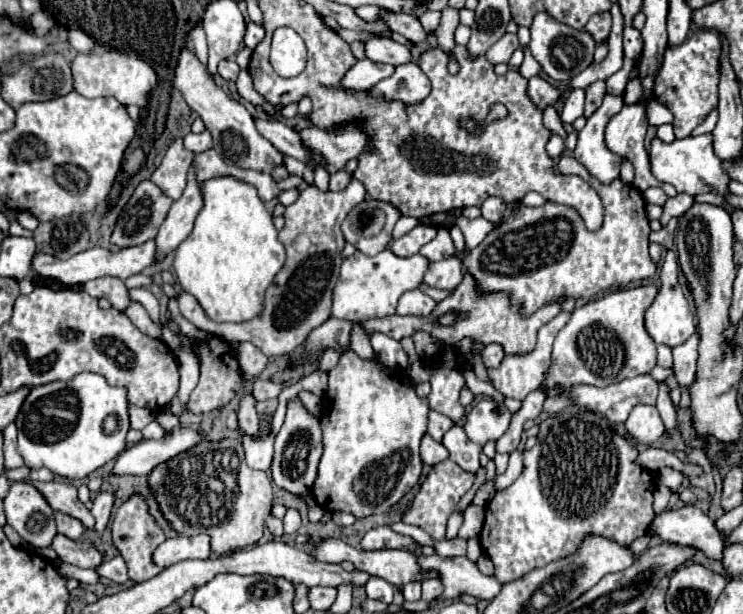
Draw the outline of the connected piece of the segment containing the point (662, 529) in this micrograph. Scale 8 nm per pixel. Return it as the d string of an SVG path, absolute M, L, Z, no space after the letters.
M687 504L681 510L667 510L659 514L651 522L649 530L653 530L665 542L693 546L711 560L723 560L723 534L711 526L709 516L697 506Z

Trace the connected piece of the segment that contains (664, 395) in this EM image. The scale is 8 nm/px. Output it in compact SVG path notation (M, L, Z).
M659 382L659 398L657 398L657 410L665 422L665 428L671 432L675 428L675 420L677 420L677 410L669 398L669 386L667 382Z

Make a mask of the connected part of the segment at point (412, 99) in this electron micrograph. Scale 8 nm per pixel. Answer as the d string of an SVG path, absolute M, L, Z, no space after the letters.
M413 62L395 66L395 72L375 84L369 94L375 98L385 98L385 100L399 100L407 106L417 104L425 100L431 92L431 82L429 78L421 72L421 68Z

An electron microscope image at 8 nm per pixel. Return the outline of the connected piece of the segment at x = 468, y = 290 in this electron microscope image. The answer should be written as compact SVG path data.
M467 272L463 282L443 300L437 304L437 308L427 316L427 318L419 318L419 316L389 316L389 318L379 318L379 320L369 320L363 322L363 328L367 334L371 334L371 330L379 330L395 340L401 340L403 336L413 336L415 330L425 330L435 338L441 338L445 344L455 344L461 338L473 338L481 344L501 344L505 354L529 354L533 352L535 344L537 344L537 332L543 324L551 322L559 312L561 312L561 304L565 302L565 298L559 298L551 304L541 306L537 312L533 312L531 316L523 316L521 308L523 306L515 306L511 302L511 294L509 292L479 292L477 290L477 282L475 278Z

